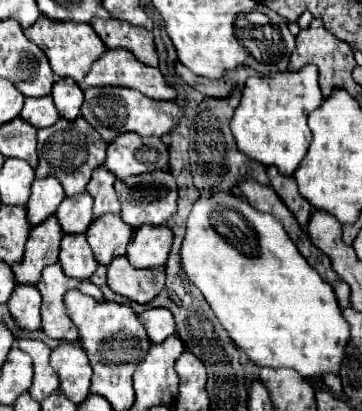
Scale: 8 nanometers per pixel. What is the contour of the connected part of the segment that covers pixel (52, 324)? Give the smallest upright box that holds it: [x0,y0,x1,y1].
[36,262,104,340]

